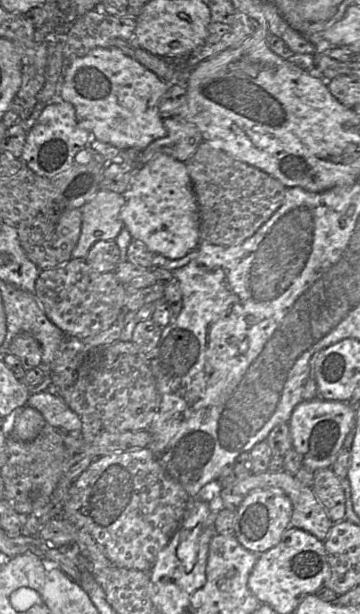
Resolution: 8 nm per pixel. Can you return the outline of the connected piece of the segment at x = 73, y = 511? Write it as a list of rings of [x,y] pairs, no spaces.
[[[142,448],[96,458],[73,481],[62,514],[76,528],[86,529],[114,566],[148,572],[158,553],[180,526],[190,499],[183,487],[161,467],[153,453]]]

